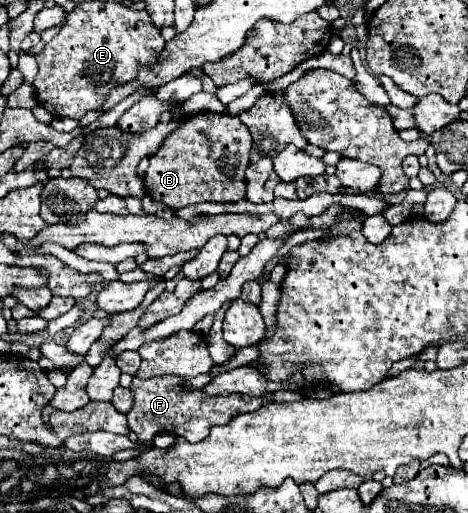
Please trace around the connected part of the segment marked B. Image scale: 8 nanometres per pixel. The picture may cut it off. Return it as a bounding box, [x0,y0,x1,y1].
[144,112,252,210]

